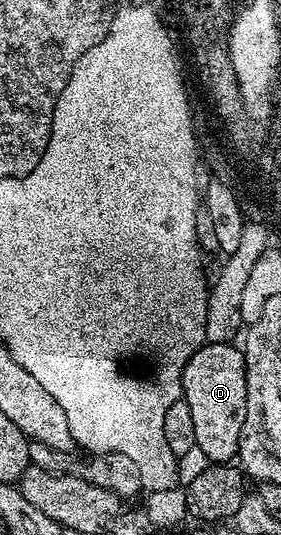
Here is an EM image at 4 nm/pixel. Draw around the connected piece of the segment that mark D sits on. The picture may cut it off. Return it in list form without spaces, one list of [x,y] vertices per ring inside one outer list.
[[[236,343],[201,345],[187,362],[181,375],[181,391],[191,410],[195,425],[195,442],[212,463],[224,464],[232,461],[237,454],[239,438],[243,430],[243,418],[247,414],[247,378],[245,377],[245,354]]]

